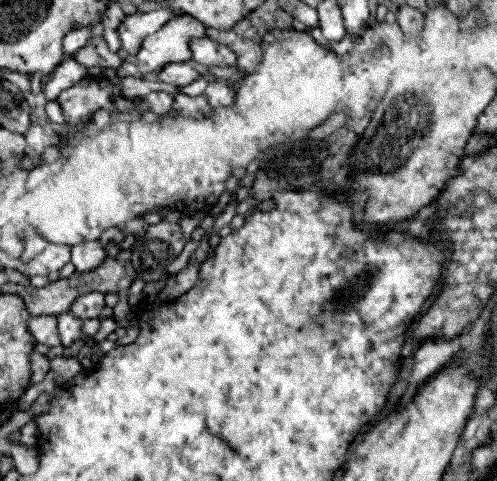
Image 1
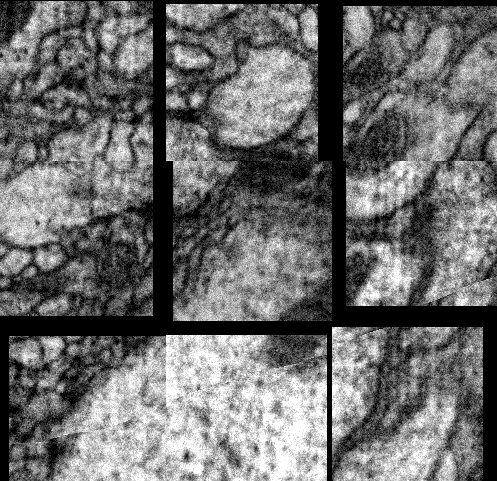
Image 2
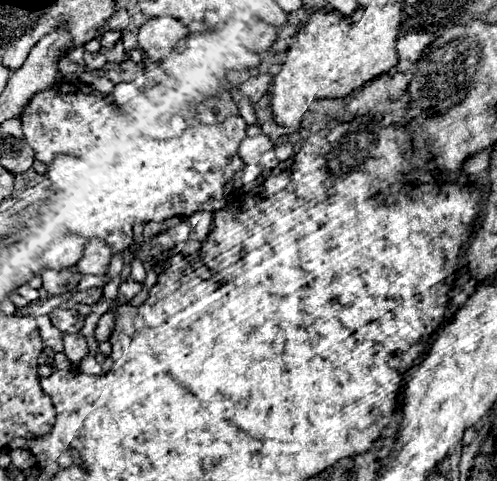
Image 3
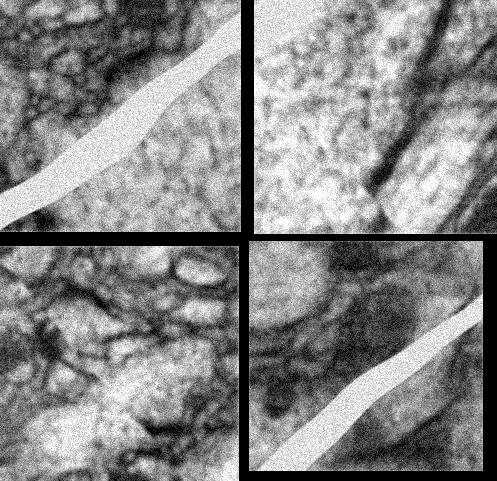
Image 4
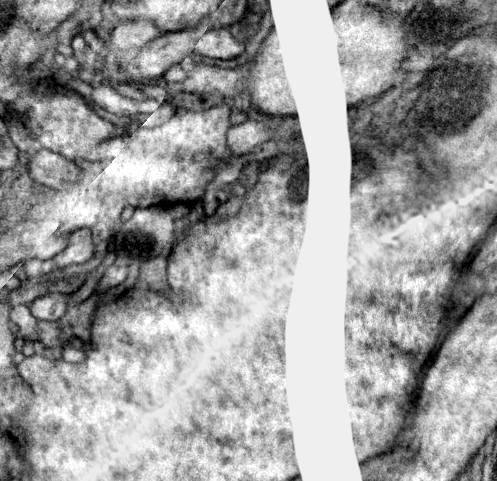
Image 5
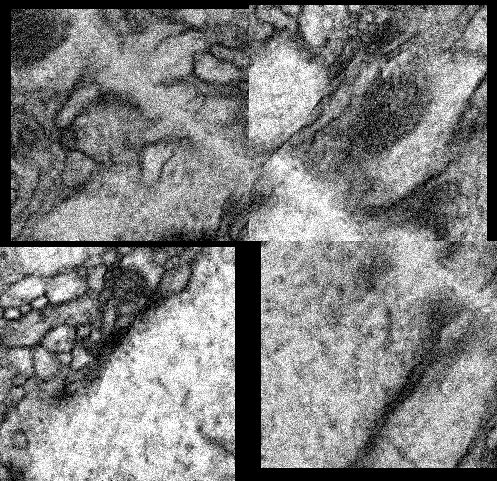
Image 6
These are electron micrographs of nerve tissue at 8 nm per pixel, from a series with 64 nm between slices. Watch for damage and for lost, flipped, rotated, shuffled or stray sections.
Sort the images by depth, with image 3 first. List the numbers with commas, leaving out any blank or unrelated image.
3, 5, 4, 6, 1, 2

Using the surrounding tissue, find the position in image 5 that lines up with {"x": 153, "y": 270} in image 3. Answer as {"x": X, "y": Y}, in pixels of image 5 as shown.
{"x": 138, "y": 258}

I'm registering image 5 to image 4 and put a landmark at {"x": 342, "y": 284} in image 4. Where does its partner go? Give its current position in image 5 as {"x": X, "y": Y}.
{"x": 406, "y": 62}

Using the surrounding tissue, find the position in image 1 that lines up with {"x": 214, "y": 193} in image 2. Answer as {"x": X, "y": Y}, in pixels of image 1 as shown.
{"x": 229, "y": 186}

